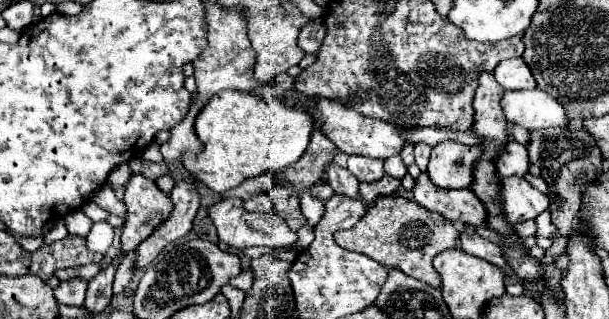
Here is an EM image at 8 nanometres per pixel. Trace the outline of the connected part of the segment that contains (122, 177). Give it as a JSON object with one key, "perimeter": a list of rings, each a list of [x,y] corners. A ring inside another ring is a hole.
{"perimeter":[[[125,163],[125,165],[119,165],[119,167],[109,175],[109,185],[111,185],[113,189],[115,189],[115,187],[121,187],[121,185],[127,185],[129,177],[131,177],[129,165],[127,165],[127,163]]]}

